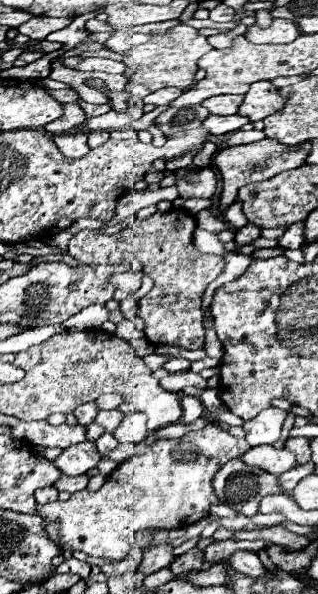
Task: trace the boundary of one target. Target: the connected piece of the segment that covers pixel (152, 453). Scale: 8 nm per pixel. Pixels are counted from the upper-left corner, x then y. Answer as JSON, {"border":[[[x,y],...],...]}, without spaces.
{"border":[[[211,423],[211,425],[207,425],[207,427],[201,429],[201,431],[187,433],[187,435],[181,437],[181,439],[159,439],[159,441],[155,441],[155,443],[151,445],[151,449],[147,449],[145,453],[135,453],[135,455],[131,455],[127,461],[119,463],[119,465],[115,467],[115,471],[105,479],[105,483],[103,483],[101,489],[97,489],[97,491],[83,489],[83,491],[73,493],[67,501],[53,501],[53,503],[47,503],[47,505],[37,505],[37,513],[39,513],[47,523],[57,521],[57,523],[61,525],[61,529],[59,529],[59,543],[61,543],[63,549],[83,551],[83,553],[87,553],[89,557],[101,557],[101,559],[109,559],[109,561],[119,561],[119,559],[123,559],[123,557],[127,555],[131,548],[129,539],[134,537],[137,531],[141,531],[141,529],[151,529],[151,531],[155,531],[155,529],[179,529],[179,527],[189,527],[189,525],[193,525],[195,521],[207,517],[207,515],[209,515],[209,507],[211,507],[213,503],[219,503],[219,499],[215,497],[215,493],[213,493],[213,489],[211,489],[211,477],[213,477],[213,475],[217,473],[217,469],[221,469],[227,461],[241,457],[247,449],[251,449],[251,445],[247,445],[245,439],[237,439],[237,437],[233,437],[229,431],[221,429],[217,423]]]}

